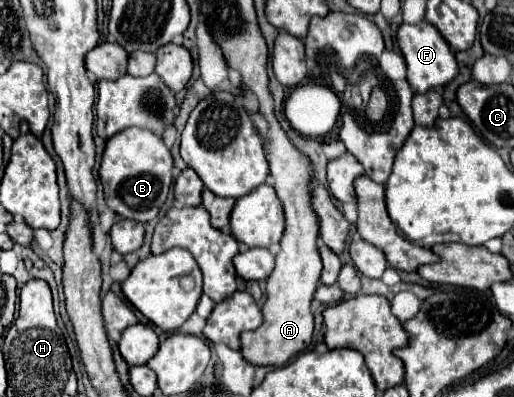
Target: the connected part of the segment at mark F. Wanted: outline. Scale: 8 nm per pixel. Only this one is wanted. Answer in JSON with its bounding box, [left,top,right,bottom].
[396,21,458,93]

